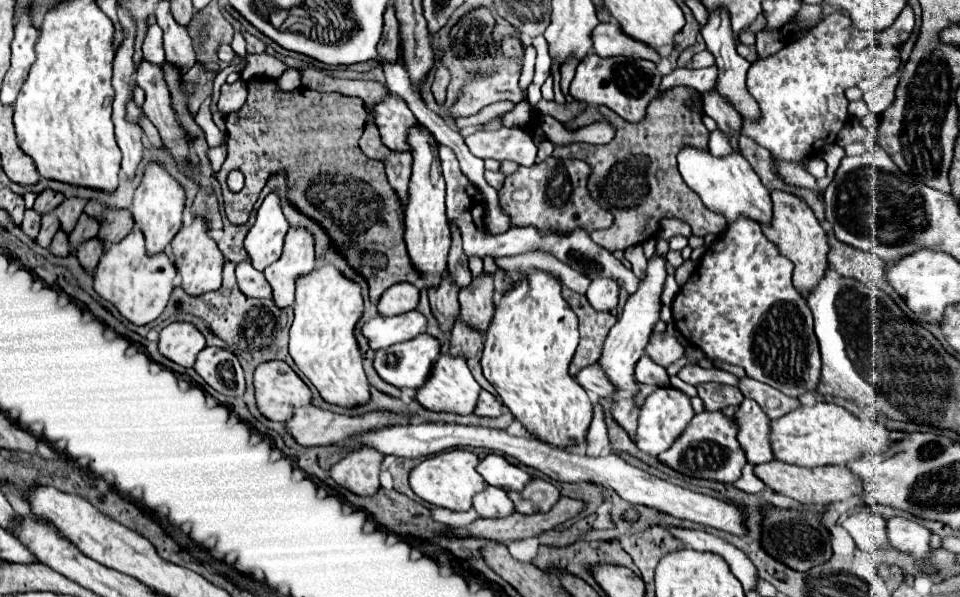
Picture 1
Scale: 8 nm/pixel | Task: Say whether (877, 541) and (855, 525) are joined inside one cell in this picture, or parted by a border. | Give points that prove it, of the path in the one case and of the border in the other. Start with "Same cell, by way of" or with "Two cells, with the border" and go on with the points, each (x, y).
Same cell, by way of (878, 536)

